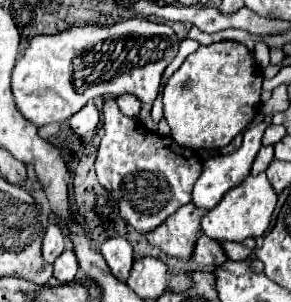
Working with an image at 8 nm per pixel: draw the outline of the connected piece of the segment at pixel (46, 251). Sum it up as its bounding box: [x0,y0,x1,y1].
[42,225,64,263]

